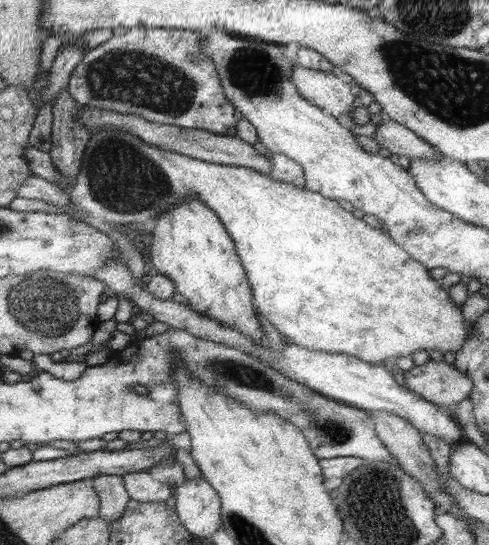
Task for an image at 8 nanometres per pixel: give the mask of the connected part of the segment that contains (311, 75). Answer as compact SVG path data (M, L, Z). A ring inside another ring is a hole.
M296 64L291 77L299 94L324 114L341 120L351 111L355 99L350 93L350 85L332 72L306 69Z

